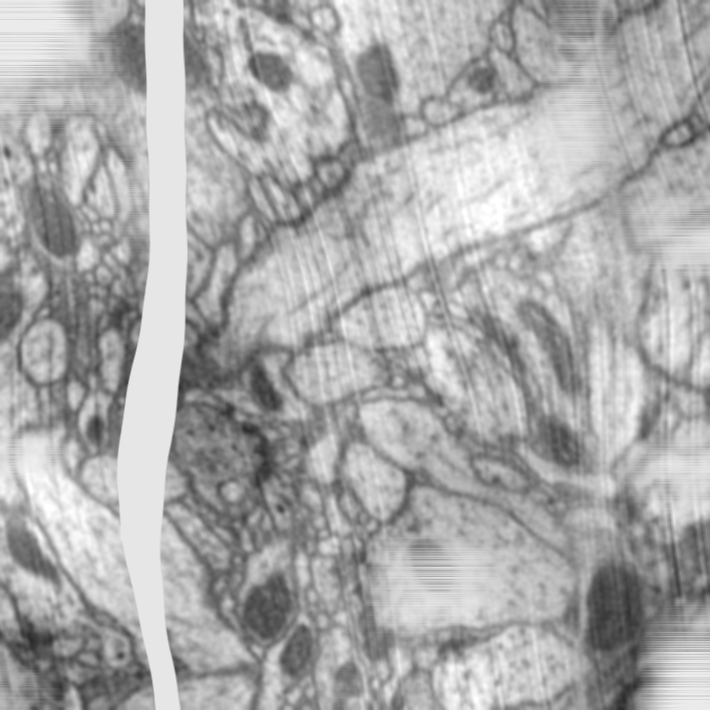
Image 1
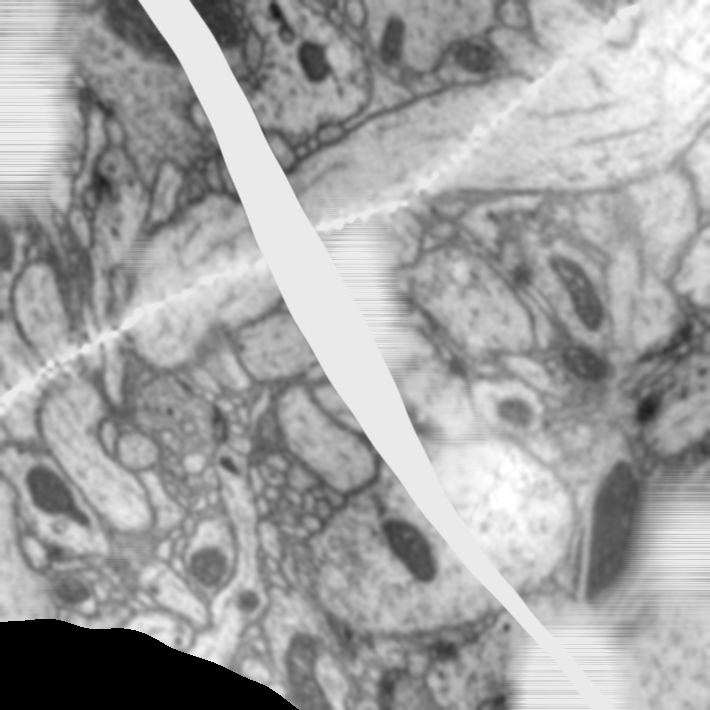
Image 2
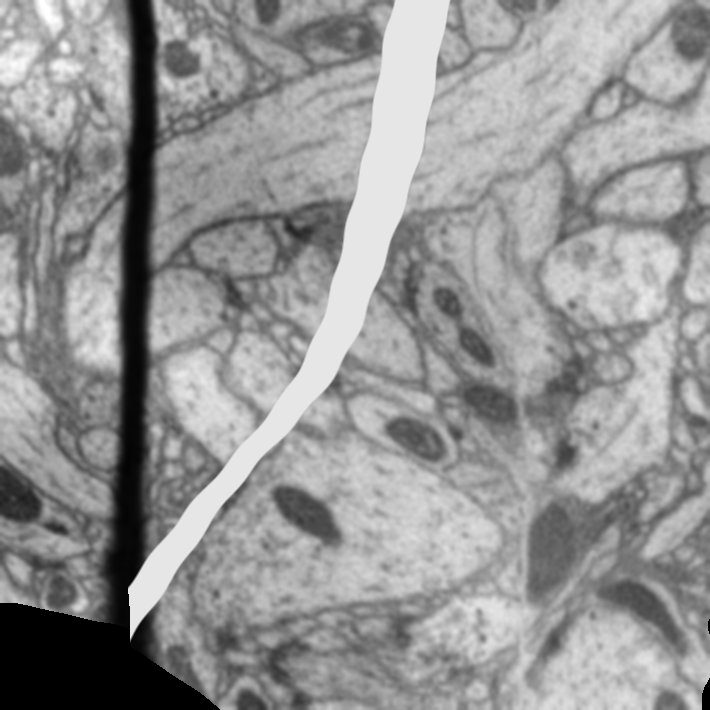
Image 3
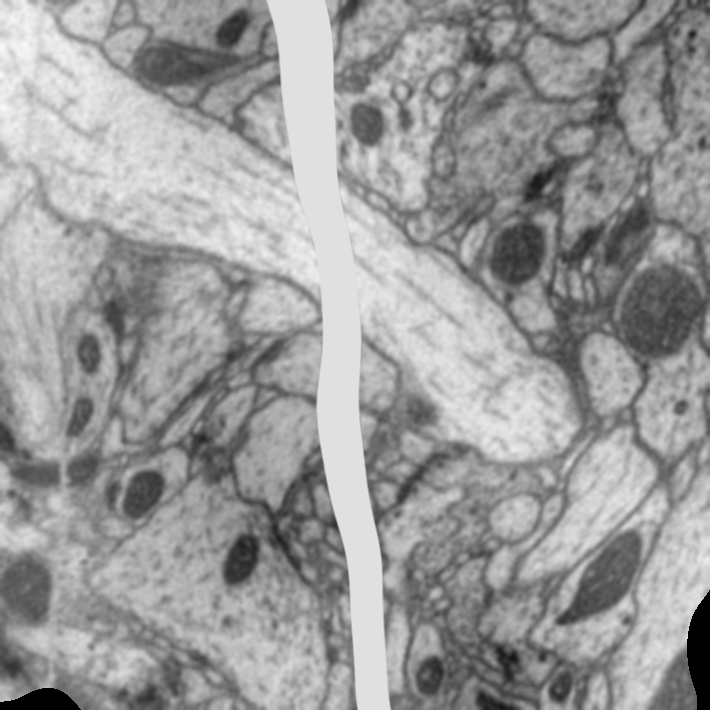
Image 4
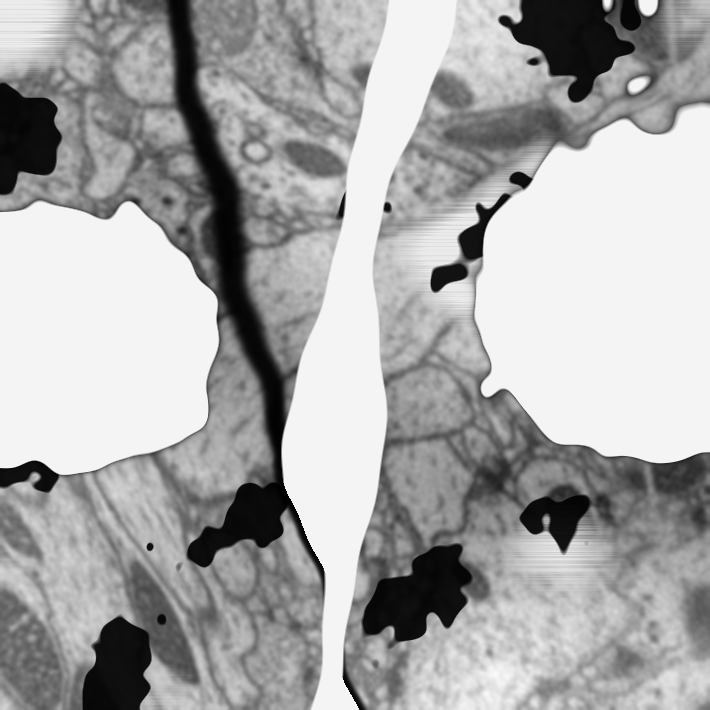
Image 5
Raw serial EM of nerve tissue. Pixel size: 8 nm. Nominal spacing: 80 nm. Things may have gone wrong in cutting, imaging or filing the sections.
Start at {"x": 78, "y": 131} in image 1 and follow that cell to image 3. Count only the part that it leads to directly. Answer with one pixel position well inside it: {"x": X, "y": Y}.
{"x": 65, "y": 70}

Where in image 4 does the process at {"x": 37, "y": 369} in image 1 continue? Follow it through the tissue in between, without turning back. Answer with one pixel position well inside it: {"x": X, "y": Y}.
{"x": 612, "y": 375}

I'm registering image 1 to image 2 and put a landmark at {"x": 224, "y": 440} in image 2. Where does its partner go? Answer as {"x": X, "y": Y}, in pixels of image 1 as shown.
{"x": 274, "y": 470}

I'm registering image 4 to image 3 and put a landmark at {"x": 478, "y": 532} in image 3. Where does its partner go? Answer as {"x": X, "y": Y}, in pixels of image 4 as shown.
{"x": 105, "y": 575}

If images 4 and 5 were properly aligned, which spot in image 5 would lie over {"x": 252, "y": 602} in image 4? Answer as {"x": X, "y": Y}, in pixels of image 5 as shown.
{"x": 479, "y": 624}

